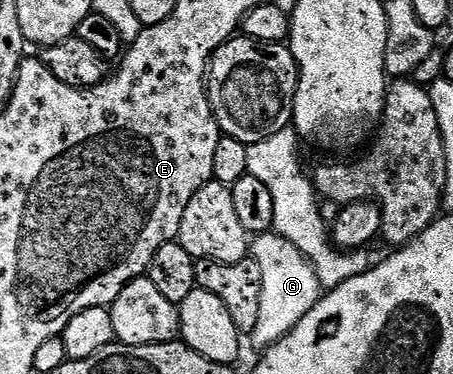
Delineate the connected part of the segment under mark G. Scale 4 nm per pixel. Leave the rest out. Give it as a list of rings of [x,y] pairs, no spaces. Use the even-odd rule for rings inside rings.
[[[275,231],[262,232],[252,241],[251,259],[263,274],[259,322],[255,322],[251,340],[258,350],[264,350],[299,326],[303,314],[321,301],[323,289],[309,259]]]

